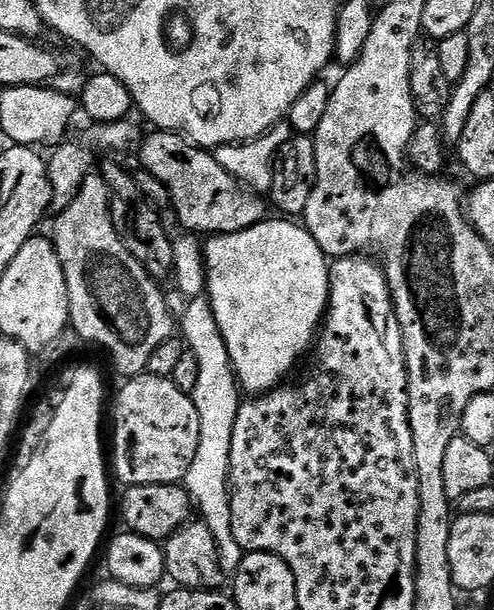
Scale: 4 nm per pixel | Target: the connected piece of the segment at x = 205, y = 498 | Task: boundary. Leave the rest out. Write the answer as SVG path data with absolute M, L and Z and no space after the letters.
M205 295L192 297L185 304L182 321L180 317L180 337L189 353L196 355L196 363L200 363L200 375L196 382L196 391L192 395L196 411L200 415L200 447L196 447L196 459L192 459L192 467L188 467L186 472L184 488L197 512L198 509L202 512L199 513L201 520L205 521L216 539L223 574L233 575L244 556L240 543L236 543L236 535L232 535L232 507L228 483L232 427L236 427L240 386L232 367L232 359L228 355L228 347L224 343L224 335L220 335L220 327L210 306L210 298Z

